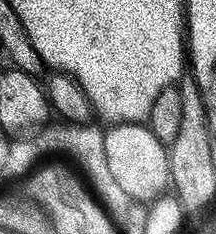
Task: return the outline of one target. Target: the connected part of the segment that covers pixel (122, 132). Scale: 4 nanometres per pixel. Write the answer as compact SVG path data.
M120 123L104 130L104 153L109 171L123 191L134 200L151 203L170 186L167 147L145 123Z

